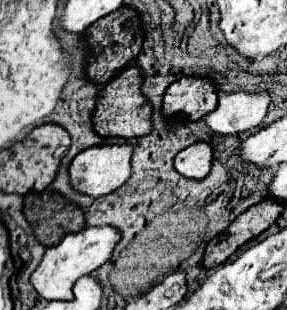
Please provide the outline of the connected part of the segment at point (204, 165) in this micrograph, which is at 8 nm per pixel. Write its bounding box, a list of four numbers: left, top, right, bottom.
[175,141,213,179]

